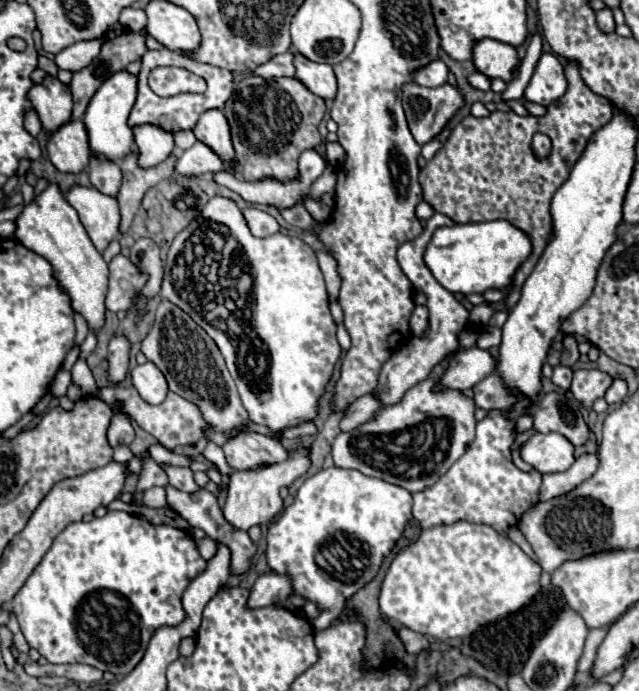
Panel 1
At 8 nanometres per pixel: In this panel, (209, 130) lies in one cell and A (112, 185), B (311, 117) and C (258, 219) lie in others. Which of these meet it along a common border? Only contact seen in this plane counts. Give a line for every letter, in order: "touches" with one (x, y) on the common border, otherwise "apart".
A: apart
B: touches (230, 132)
C: apart

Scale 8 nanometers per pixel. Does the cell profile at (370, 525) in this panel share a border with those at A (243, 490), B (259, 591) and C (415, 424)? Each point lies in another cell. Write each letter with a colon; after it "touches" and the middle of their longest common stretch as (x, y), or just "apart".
A: touches (278, 515)
B: touches (286, 576)
C: touches (374, 477)

